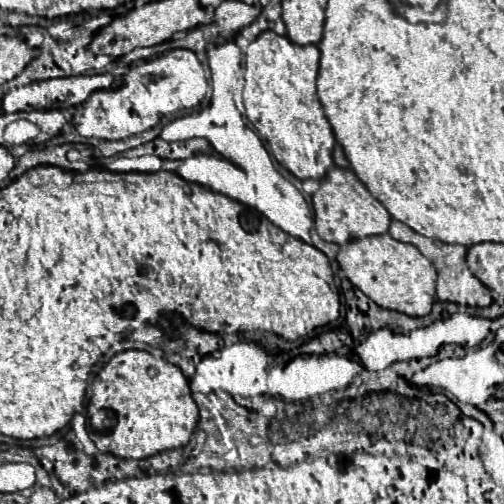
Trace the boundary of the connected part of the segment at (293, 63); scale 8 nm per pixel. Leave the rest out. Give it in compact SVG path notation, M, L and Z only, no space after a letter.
M266 31L246 51L244 105L246 105L246 117L250 119L256 133L268 145L270 153L282 167L288 169L300 181L312 179L316 183L322 183L328 171L334 167L332 149L336 145L336 139L328 119L324 117L324 109L316 97L318 71L320 71L320 49L316 45L296 45L284 35Z

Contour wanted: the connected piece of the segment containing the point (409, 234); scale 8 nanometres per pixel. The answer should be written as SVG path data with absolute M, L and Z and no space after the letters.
M392 221L388 235L396 241L402 243L410 243L414 245L424 257L428 257L436 269L438 269L438 299L444 303L458 303L458 305L466 305L466 307L488 307L492 303L492 293L486 285L482 285L482 281L478 281L468 265L466 265L466 249L458 247L458 245L440 245L420 233L416 233L414 229L410 229L408 225L400 223L400 221Z

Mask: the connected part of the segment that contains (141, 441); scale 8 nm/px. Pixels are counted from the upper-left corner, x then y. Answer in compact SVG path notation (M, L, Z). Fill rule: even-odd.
M130 349L114 355L96 375L88 405L88 429L98 449L120 459L146 459L186 445L196 429L198 411L190 381L176 365L148 351Z

